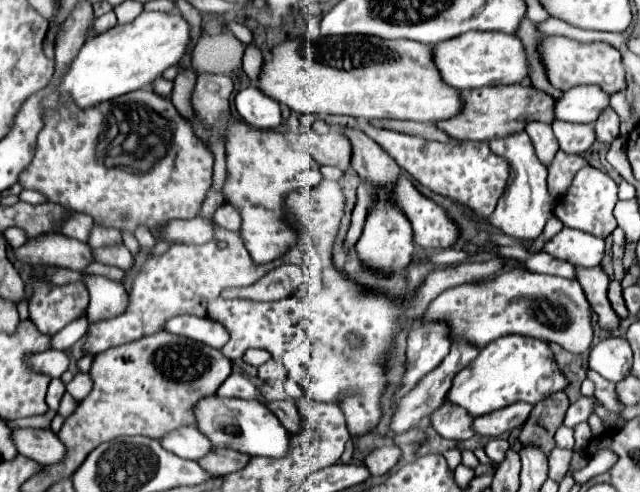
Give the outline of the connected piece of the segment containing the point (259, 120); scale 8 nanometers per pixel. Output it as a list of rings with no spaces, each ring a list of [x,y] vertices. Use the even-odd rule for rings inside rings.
[[[249,86],[235,96],[235,108],[239,116],[253,128],[273,130],[283,122],[279,104],[259,92],[255,86]]]

